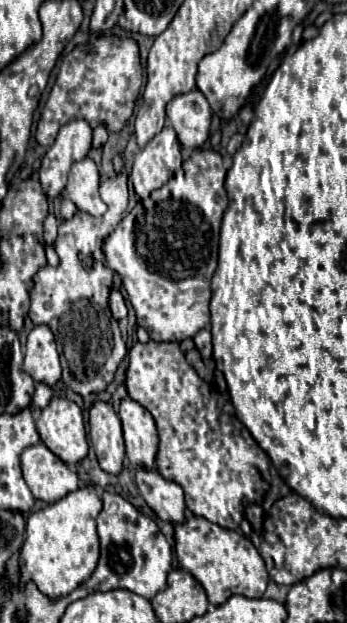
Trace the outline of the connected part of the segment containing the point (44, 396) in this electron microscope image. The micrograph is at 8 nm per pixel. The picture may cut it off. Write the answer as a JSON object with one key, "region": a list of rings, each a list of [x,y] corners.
{"region":[[[37,384],[35,394],[33,394],[33,408],[43,410],[43,408],[49,404],[51,396],[53,396],[53,390],[51,390],[47,384]]]}

